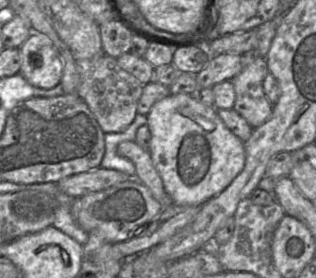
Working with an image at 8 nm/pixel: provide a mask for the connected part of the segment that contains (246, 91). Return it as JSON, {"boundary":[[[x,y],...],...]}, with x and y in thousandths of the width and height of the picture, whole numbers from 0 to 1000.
{"boundary":[[[813,194],[763,201],[778,201],[778,227],[766,252],[731,288],[747,338],[737,392],[804,464],[845,435],[864,403],[867,378],[848,360],[832,320],[832,291],[851,255],[835,205]]]}

